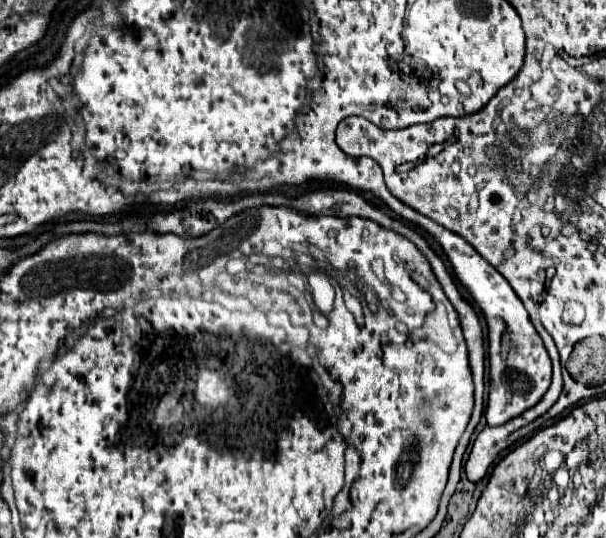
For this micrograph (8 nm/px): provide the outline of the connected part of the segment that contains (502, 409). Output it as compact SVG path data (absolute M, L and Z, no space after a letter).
M486 261L482 263L450 263L456 279L466 287L474 303L484 313L488 325L488 357L490 357L490 391L486 419L488 425L502 425L512 417L534 407L546 393L552 377L548 351L534 329L528 311L510 287L510 283Z

